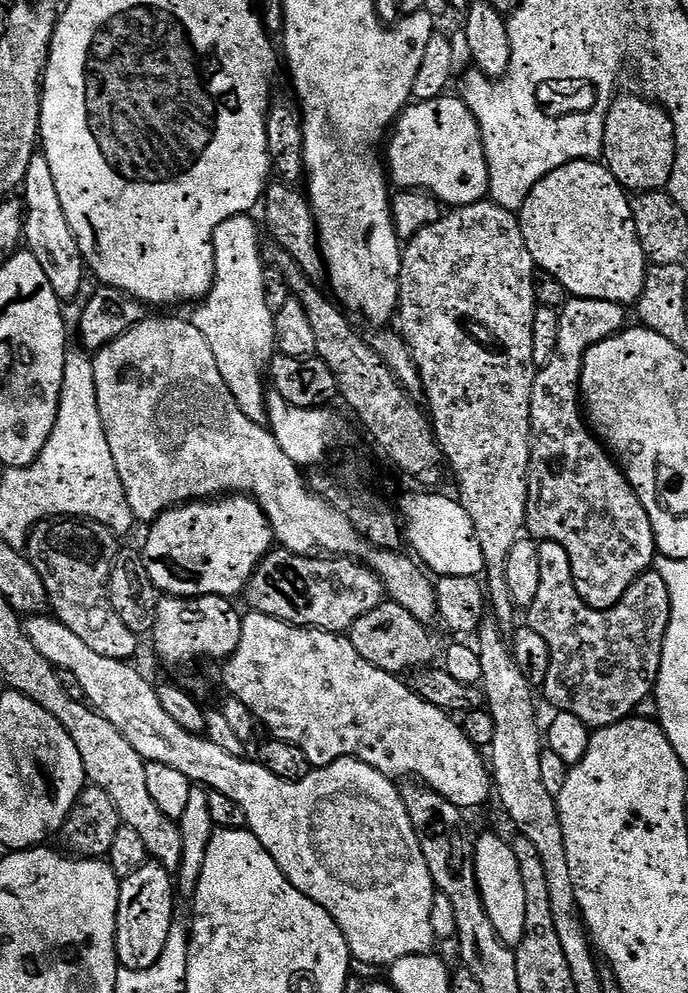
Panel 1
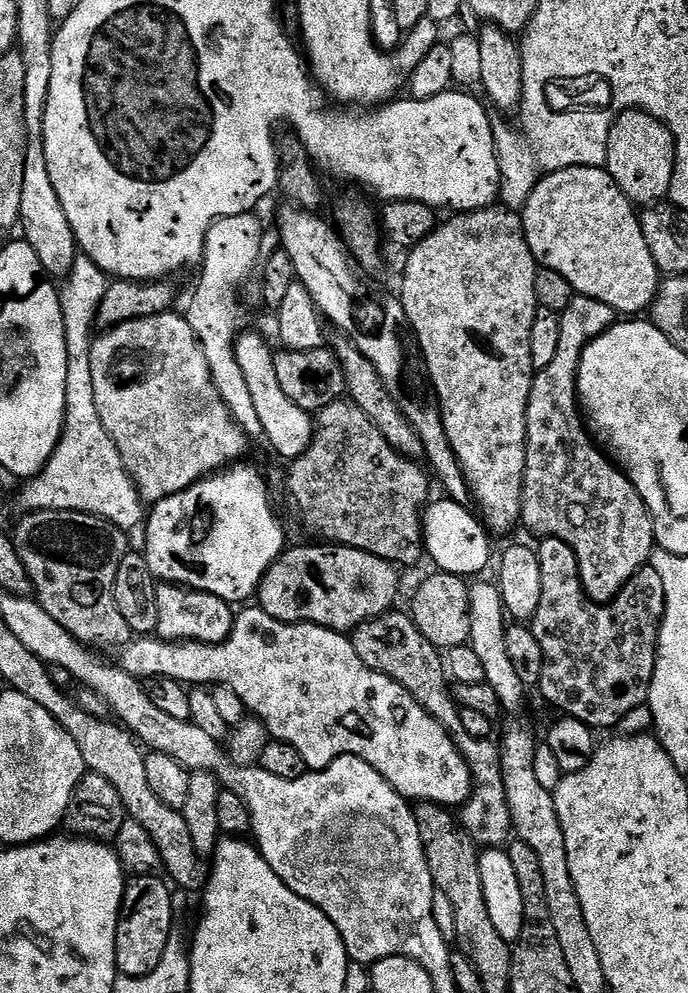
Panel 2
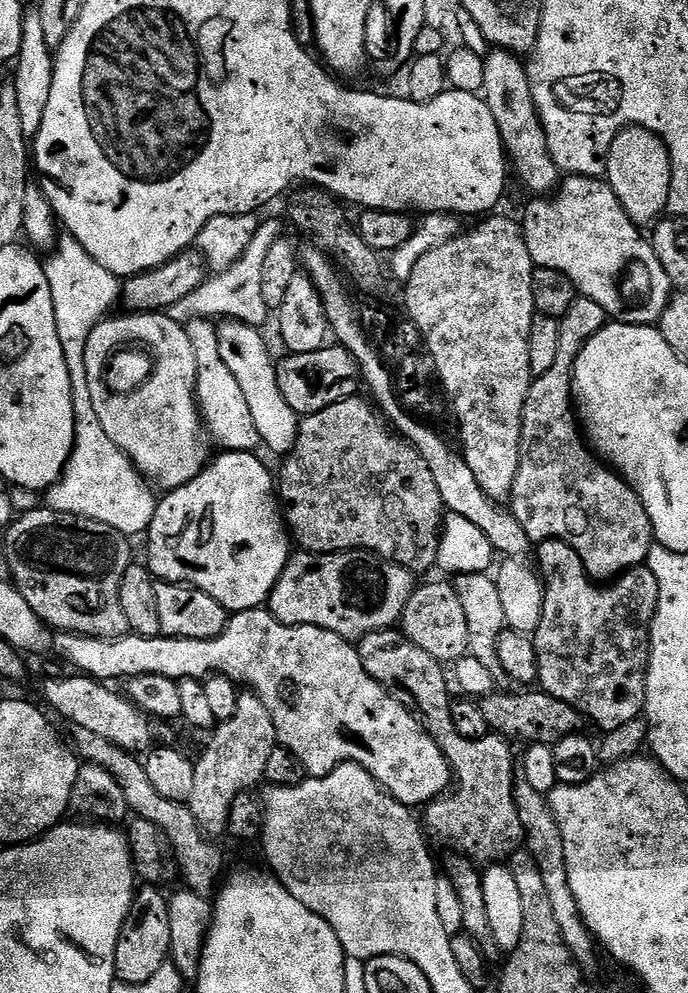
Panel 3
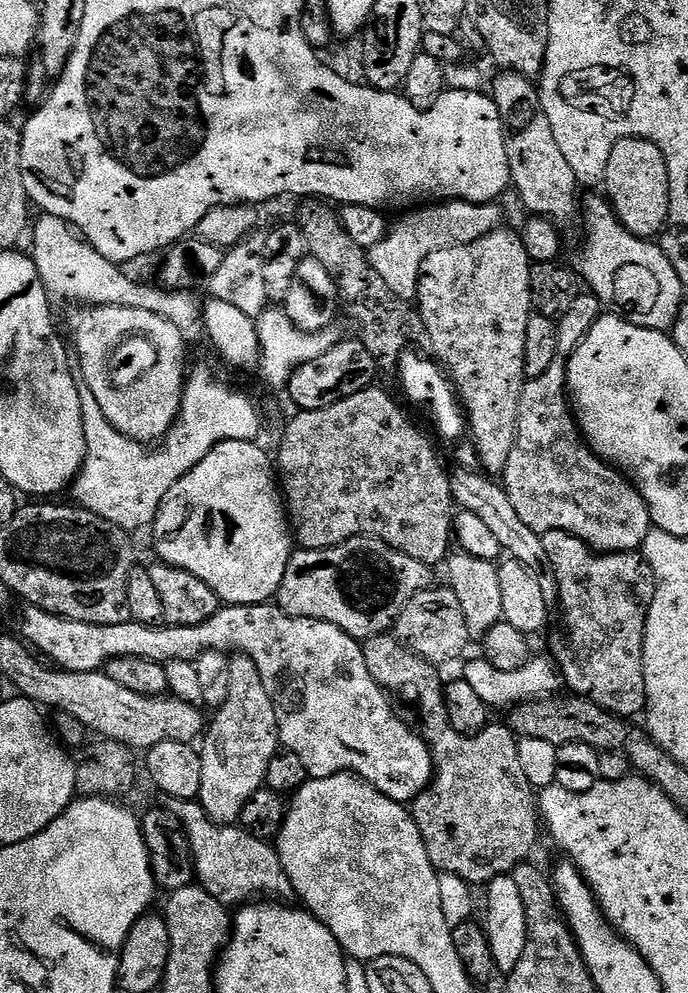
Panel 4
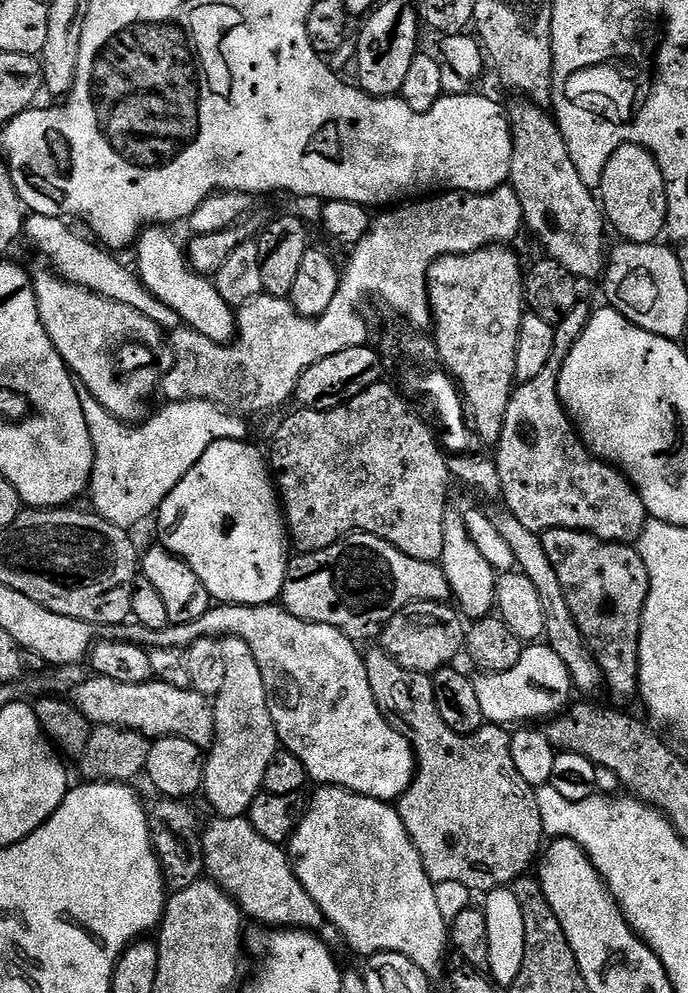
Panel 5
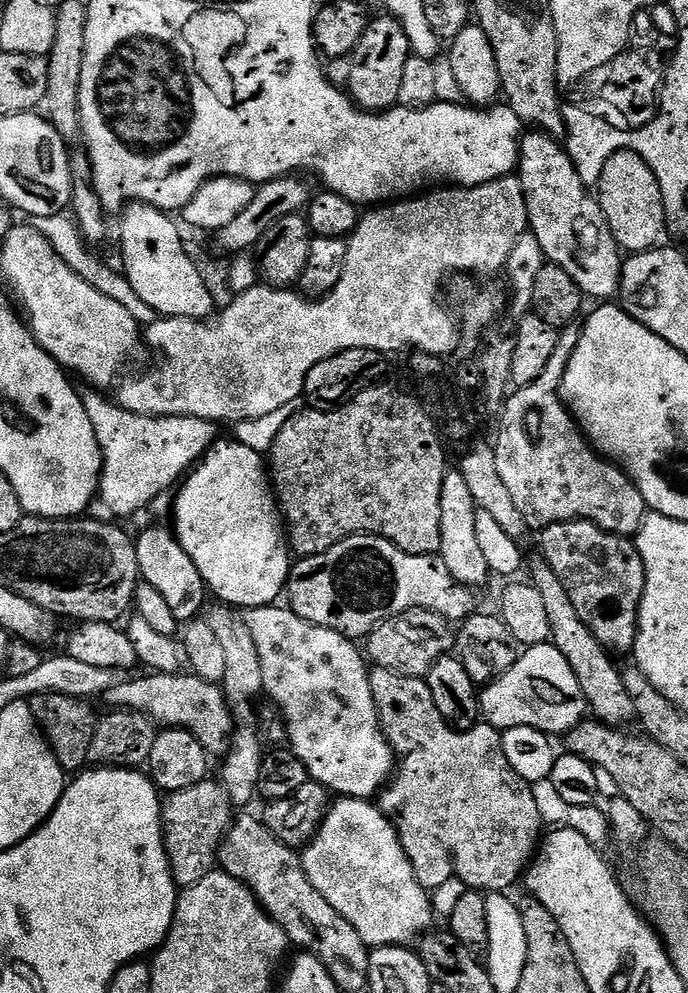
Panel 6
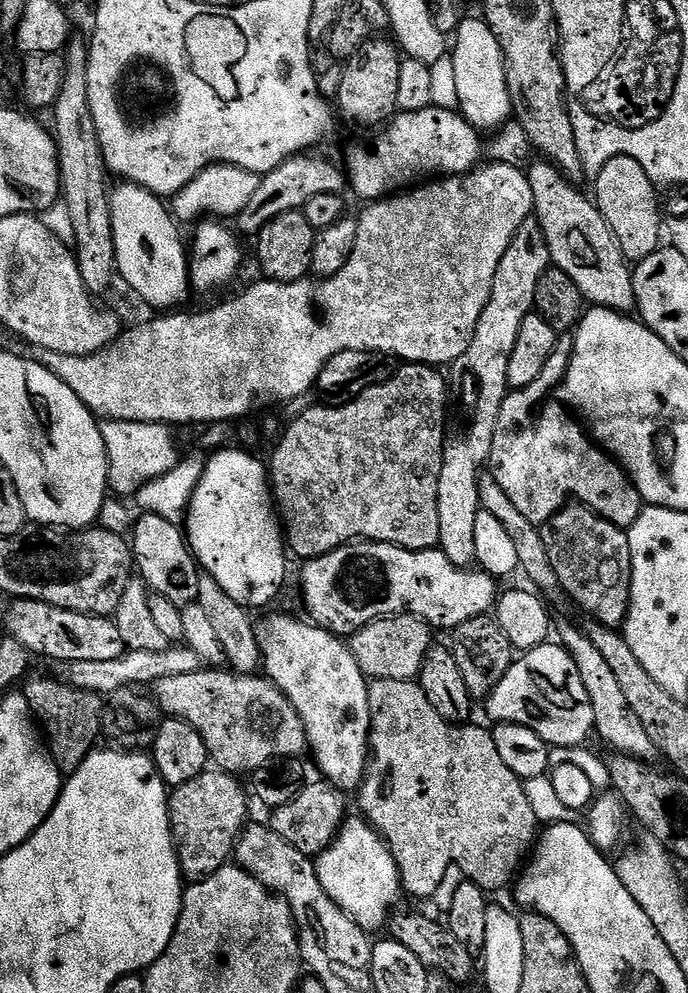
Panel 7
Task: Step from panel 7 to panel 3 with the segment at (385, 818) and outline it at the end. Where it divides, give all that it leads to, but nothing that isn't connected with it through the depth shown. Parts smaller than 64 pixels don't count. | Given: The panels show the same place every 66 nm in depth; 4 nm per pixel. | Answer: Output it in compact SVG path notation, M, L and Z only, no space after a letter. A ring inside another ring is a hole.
M399 627L383 628L366 634L358 641L358 651L362 666L370 678L389 690L405 692L400 694L416 699L415 711L448 757L454 777L454 790L423 809L422 824L427 835L433 841L436 839L449 844L452 850L480 866L499 865L521 851L524 826L516 805L518 760L512 757L513 745L499 734L489 734L477 740L462 738L462 734L458 734L458 726L454 726L452 717L454 700L448 697L450 676L444 673L445 665L412 642Z

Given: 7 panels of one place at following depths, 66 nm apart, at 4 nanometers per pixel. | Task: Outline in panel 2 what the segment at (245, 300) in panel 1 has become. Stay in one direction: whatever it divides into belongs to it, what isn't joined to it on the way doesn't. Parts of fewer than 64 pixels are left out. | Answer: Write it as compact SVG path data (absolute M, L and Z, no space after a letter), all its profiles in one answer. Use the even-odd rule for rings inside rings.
M255 211L234 214L215 220L210 226L204 243L202 267L199 269L200 285L188 304L188 312L186 311L186 319L194 330L203 353L206 354L212 380L224 400L224 407L231 412L240 429L252 438L261 435L262 422L258 422L258 413L254 410L253 399L247 390L246 378L243 377L242 368L235 358L236 340L245 327L244 308L240 305L240 296L236 291L252 271L252 275L257 271L262 257L272 256L281 249L280 232L275 228L269 228L264 233L264 224L256 215Z

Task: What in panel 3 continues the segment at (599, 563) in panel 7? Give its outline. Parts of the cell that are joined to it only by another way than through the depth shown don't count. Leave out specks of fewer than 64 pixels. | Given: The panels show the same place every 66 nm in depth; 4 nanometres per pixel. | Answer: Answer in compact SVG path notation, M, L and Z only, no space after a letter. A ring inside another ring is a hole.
M540 540L535 559L544 581L542 622L534 633L538 654L538 684L554 698L574 706L583 717L612 732L624 728L643 713L646 702L648 655L652 645L652 619L658 610L658 578L646 566L621 572L611 582L600 583L588 575L582 558L564 540Z

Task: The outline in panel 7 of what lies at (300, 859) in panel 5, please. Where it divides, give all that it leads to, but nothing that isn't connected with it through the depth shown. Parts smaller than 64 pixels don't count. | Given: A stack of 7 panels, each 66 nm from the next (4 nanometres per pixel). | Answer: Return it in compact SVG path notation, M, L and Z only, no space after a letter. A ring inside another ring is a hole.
M356 814L349 815L340 827L340 833L333 838L332 845L315 857L314 863L322 890L326 890L328 897L358 927L375 934L387 925L397 907L395 904L402 897L400 871L390 854L388 843L367 820Z

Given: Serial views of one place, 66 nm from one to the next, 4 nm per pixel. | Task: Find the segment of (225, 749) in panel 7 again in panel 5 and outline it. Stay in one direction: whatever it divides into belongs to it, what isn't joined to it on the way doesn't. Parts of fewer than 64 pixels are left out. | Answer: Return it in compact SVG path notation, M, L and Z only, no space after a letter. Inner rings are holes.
M92 674L72 689L70 703L94 726L140 732L149 738L181 736L205 750L212 746L215 738L213 701L192 687L179 689L157 678L141 684L127 684Z

